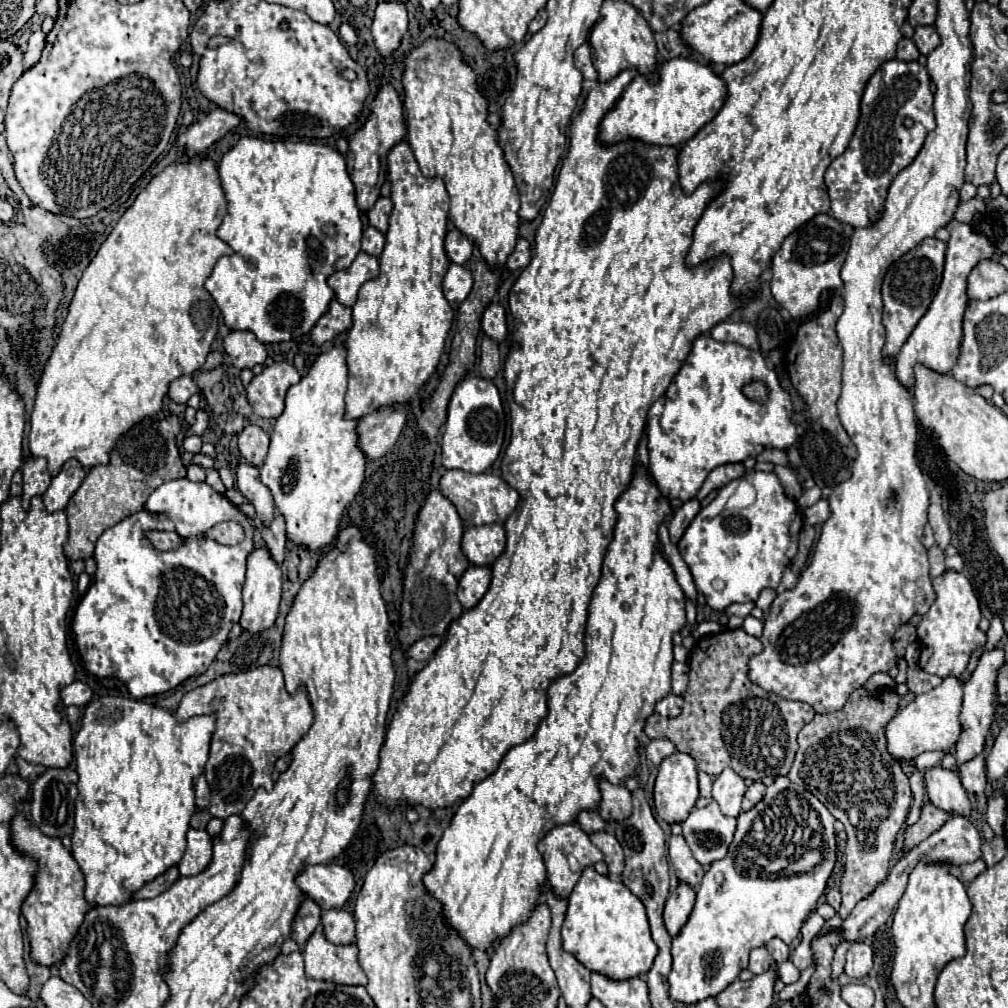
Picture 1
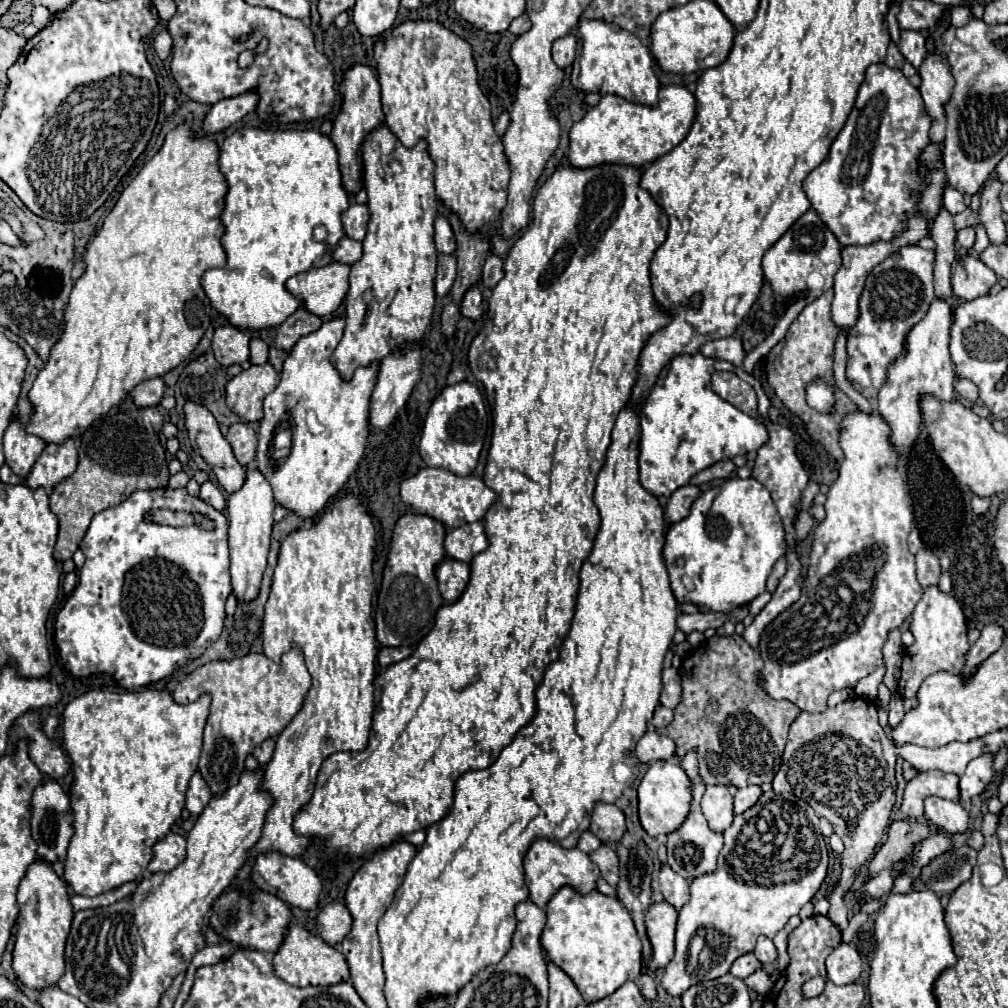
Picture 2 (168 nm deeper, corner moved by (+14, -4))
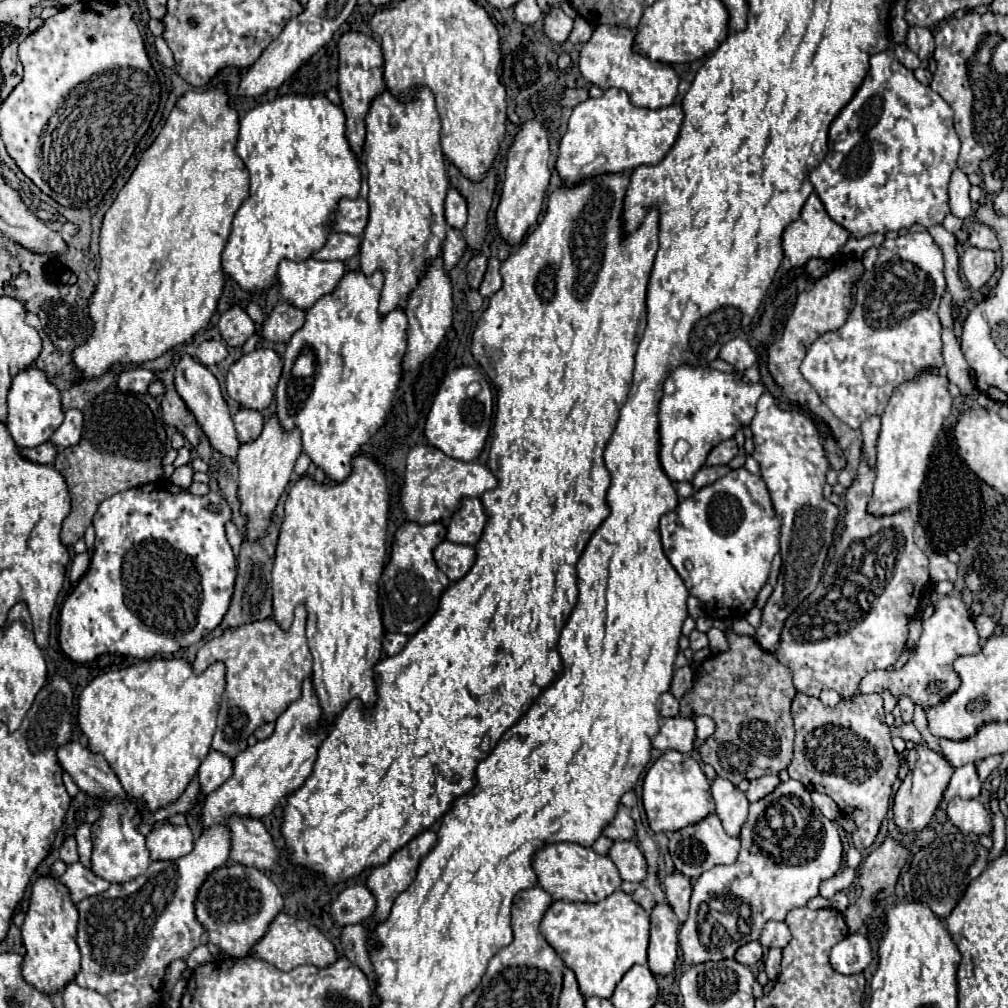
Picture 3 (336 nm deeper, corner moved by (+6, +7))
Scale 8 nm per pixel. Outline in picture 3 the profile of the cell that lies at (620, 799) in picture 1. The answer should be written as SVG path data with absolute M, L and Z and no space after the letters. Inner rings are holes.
M620 805L618 815L614 817L614 821L608 825L610 829L604 829L604 835L610 837L612 841L624 841L624 839L632 839L636 829L634 829L634 821L630 817L630 809Z

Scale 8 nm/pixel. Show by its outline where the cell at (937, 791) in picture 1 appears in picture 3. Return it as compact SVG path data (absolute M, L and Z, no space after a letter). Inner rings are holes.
M956 797L948 805L948 819L960 831L976 833L976 835L992 835L992 815L976 799L960 799L960 797Z

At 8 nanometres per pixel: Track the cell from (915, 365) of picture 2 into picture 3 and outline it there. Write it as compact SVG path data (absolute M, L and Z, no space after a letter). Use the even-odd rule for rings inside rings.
M926 371L912 383L900 385L882 415L882 431L878 437L878 461L874 493L868 503L870 515L894 515L918 503L920 487L926 479L932 445L942 429L944 419L950 415L952 397L948 393L948 377L944 373Z

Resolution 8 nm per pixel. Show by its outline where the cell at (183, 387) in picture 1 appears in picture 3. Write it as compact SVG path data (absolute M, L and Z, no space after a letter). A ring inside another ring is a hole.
M132 367L132 369L124 369L118 379L116 385L122 391L132 391L132 393L146 393L148 385L156 381L156 375L152 371L146 371L142 367Z

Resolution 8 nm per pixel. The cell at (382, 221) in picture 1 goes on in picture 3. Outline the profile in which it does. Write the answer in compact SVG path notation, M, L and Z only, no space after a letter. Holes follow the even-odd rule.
M342 199L332 231L360 237L368 223L368 201L366 199Z

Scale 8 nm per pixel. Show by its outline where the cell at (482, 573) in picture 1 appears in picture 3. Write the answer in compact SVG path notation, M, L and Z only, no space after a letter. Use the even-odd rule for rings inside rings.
M452 541L440 543L440 547L436 547L436 551L434 551L434 559L436 559L440 571L444 571L444 575L448 575L450 581L462 579L470 571L474 557L476 557L476 553L474 553L472 545L460 545L460 543L452 543Z

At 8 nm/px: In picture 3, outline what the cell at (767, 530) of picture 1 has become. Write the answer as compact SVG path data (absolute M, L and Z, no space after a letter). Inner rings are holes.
M744 467L732 469L716 483L682 499L674 511L664 513L660 535L666 557L712 619L746 615L754 607L758 591L768 581L770 563L780 549L780 523L766 483Z

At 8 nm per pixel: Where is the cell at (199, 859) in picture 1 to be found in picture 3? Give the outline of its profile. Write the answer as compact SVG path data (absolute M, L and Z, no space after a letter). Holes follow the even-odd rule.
M160 825L154 827L146 835L146 847L150 851L152 861L162 859L178 859L192 851L194 835L190 827L176 827L176 825Z

